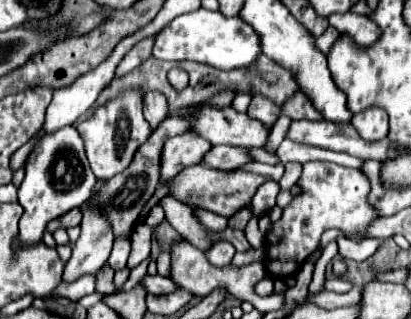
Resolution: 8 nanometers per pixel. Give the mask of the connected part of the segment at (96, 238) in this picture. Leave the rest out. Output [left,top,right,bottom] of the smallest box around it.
[63,199,113,281]

